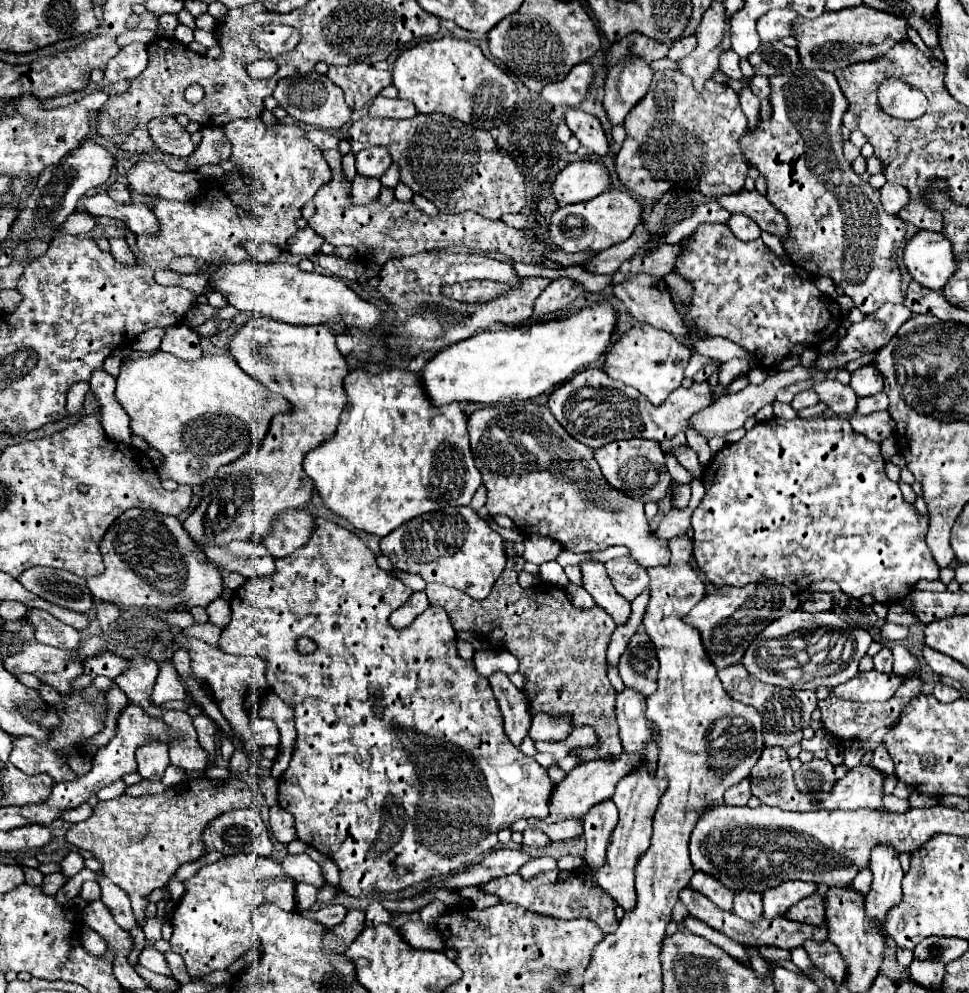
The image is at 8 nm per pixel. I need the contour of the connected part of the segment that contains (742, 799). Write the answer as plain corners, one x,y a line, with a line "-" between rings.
746,778
742,784
738,784
726,792
724,804
748,804
750,796
752,796
752,790
750,790
750,782

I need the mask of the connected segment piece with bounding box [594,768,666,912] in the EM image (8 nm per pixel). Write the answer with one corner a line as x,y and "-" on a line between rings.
646,768
632,772
630,776
622,778
616,786
616,792
612,796
612,800
616,802
618,810
620,810
620,818
616,828
612,830
612,838
608,844
608,854
604,860
604,866
600,866
600,870
594,872
596,882
612,896
616,898
618,906
622,906
626,912
632,910
632,906
636,906
636,890
634,890
634,866
636,866
636,858
640,854
644,854
644,850
650,846
650,834
652,834
652,816
654,810
658,806
660,796
664,794
666,780
656,780
652,776
648,776

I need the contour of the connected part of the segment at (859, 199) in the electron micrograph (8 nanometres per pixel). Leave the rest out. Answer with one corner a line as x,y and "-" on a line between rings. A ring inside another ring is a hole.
798,68
792,74
780,74
780,76
772,76
770,78
770,86
772,86
772,94
770,94
770,104
772,104
772,120
768,120
766,124
758,124
756,132
746,132
740,140
740,146
744,150
744,156
750,164
756,164
758,170
766,176
768,180
768,190
766,190
766,198
786,216
788,224
790,224
790,240
784,242
784,248
790,256
790,260
798,266
802,266
806,272
810,272
812,276
828,276
834,280
834,284
838,288
842,288
842,292
846,296
850,296
856,304
858,310
862,310
864,314
870,314
874,310
878,310
882,304
892,302
892,304
900,304
904,300
902,288
900,288
900,270
898,270
898,260
896,260
896,252
904,242
904,222
894,214
886,214
882,204
880,204
880,194
876,190
872,190
864,180
860,180
860,176
854,174
852,166
846,162
844,154
842,154
842,114
848,108
848,102
834,78
832,72
824,72
824,70
804,70

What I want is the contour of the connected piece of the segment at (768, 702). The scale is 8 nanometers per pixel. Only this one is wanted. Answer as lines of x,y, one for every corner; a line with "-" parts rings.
728,666
724,670
718,670
718,678
724,684
724,690
728,696
736,698
738,702
754,706
764,722
764,746
780,746
780,748
790,748
792,744
802,740
802,730
810,724
810,714
816,708
816,692
806,692
806,690
784,690
782,686
768,686
760,682
758,678
752,678
744,666

